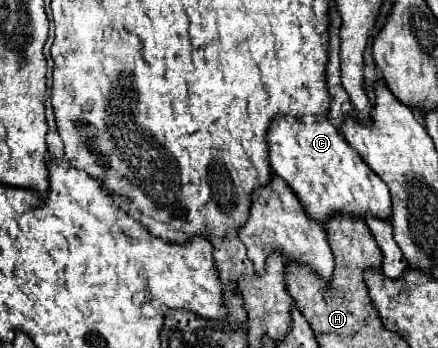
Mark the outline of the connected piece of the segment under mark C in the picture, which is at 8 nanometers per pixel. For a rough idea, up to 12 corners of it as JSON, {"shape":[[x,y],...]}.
{"shape":[[276,116],[272,170],[314,220],[390,218],[388,186],[330,118]]}

